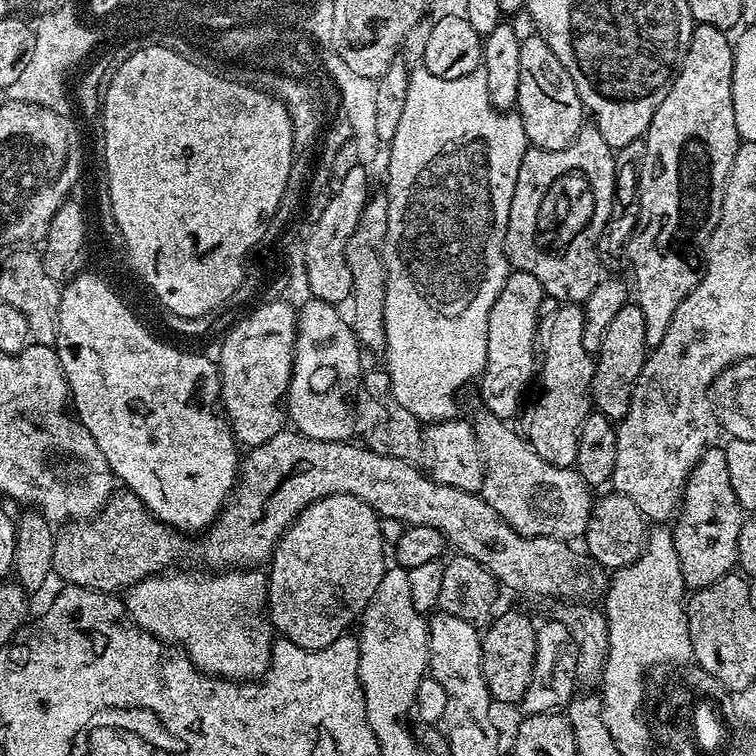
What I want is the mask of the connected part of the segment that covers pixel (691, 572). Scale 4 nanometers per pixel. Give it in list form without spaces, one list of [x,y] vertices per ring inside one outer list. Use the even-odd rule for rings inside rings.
[[[708,447],[688,475],[683,488],[682,511],[675,517],[676,525],[673,523],[670,528],[686,589],[710,586],[737,567],[738,530],[742,530],[745,515],[730,486],[723,447]]]

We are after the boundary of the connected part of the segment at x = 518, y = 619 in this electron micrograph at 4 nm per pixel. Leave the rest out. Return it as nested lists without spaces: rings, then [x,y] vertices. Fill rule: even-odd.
[[[504,612],[498,616],[482,632],[482,674],[486,678],[488,693],[497,705],[516,706],[526,694],[526,686],[534,670],[537,625],[532,624],[531,618],[524,612]]]

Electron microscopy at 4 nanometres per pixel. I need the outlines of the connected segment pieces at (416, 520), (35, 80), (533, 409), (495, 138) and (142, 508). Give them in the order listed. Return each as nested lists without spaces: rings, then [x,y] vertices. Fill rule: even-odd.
[[[285,430],[274,434],[270,442],[262,446],[247,449],[240,461],[240,470],[232,495],[224,503],[220,515],[209,524],[203,533],[196,556],[205,560],[212,570],[252,570],[265,562],[271,561],[276,544],[283,538],[284,532],[300,517],[302,510],[309,508],[315,500],[338,494],[350,494],[366,502],[381,518],[401,520],[406,526],[434,526],[444,536],[449,545],[456,547],[461,556],[474,558],[496,579],[497,585],[513,588],[524,596],[541,596],[547,602],[576,602],[595,590],[592,572],[588,569],[589,561],[572,549],[567,540],[546,538],[545,536],[523,536],[518,534],[504,519],[494,511],[483,496],[458,490],[454,486],[437,484],[431,475],[416,469],[410,460],[390,458],[377,452],[371,452],[363,443],[346,440],[315,440],[295,430]]]
[[[76,4],[69,8],[50,16],[42,28],[34,27],[35,42],[33,57],[22,70],[21,77],[14,82],[14,86],[4,90],[4,96],[7,100],[28,101],[31,104],[41,105],[44,108],[50,108],[60,115],[67,115],[72,108],[71,101],[66,98],[66,80],[73,69],[83,65],[83,60],[87,58],[82,54],[82,48],[86,46],[97,47],[98,38],[90,27],[81,22],[78,16]]]
[[[561,303],[553,312],[545,311],[538,329],[538,352],[542,363],[538,368],[540,397],[522,412],[522,435],[529,446],[555,468],[570,468],[576,463],[578,434],[582,422],[593,411],[592,379],[594,378],[593,353],[582,346],[584,309],[578,304]]]
[[[416,66],[409,71],[406,107],[402,109],[402,118],[398,121],[398,134],[394,134],[388,152],[388,185],[386,191],[390,202],[390,222],[386,226],[384,243],[384,261],[386,262],[387,284],[386,305],[383,311],[386,326],[384,370],[391,380],[391,392],[396,402],[401,403],[417,420],[429,424],[453,419],[456,415],[456,394],[473,378],[477,379],[484,371],[486,360],[486,338],[489,326],[490,310],[510,271],[508,255],[504,249],[506,226],[510,218],[510,202],[514,198],[514,186],[518,182],[518,166],[529,150],[526,130],[515,111],[497,112],[490,102],[486,90],[486,74],[483,67],[474,69],[462,78],[447,80],[430,74],[423,66]]]
[[[127,490],[117,491],[108,499],[108,504],[91,522],[68,522],[56,532],[54,546],[54,562],[52,571],[64,579],[63,583],[78,588],[93,588],[95,592],[120,594],[157,572],[180,566],[188,556],[192,544],[187,535],[181,534],[175,528],[169,528],[161,520],[157,520],[142,501]]]

